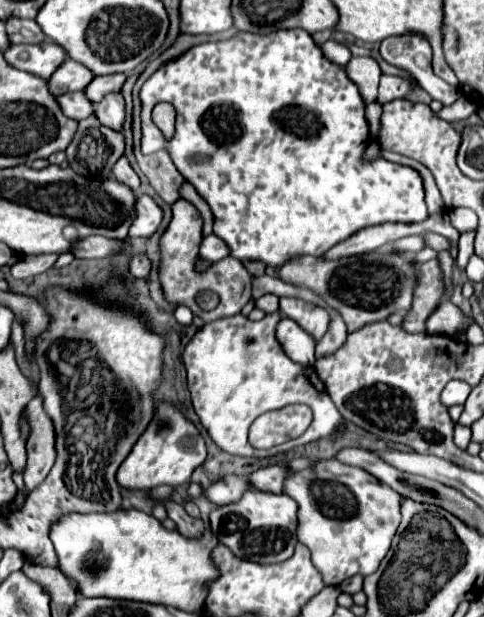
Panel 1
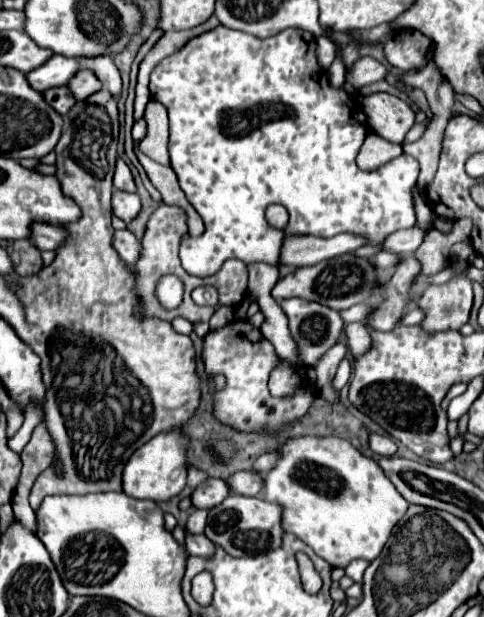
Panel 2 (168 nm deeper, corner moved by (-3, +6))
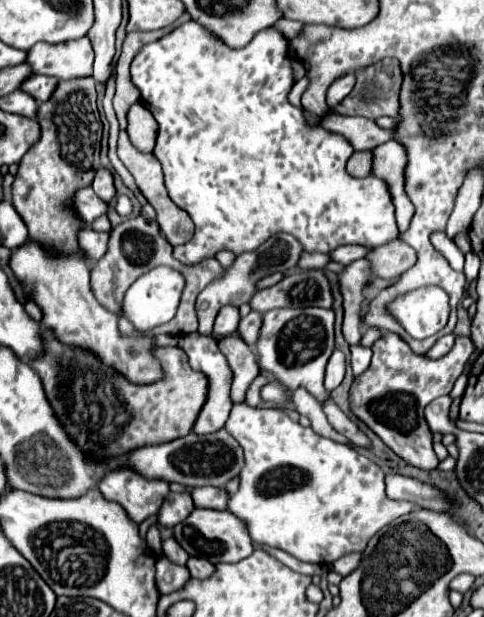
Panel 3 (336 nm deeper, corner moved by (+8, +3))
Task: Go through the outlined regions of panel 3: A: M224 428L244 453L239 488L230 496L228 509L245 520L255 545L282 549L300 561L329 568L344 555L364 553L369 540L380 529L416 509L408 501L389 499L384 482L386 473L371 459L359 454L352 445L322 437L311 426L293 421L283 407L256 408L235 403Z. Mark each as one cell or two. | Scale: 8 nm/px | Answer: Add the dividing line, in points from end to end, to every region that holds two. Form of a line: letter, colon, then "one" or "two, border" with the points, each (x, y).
A: one

